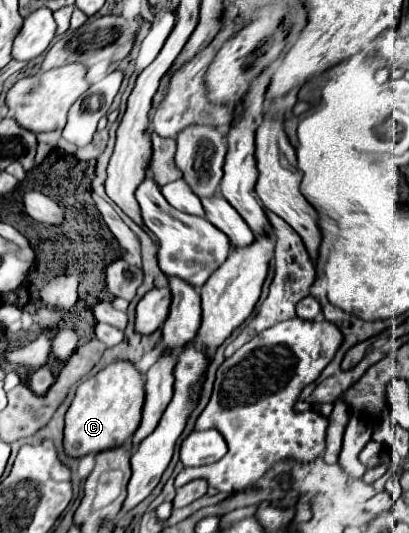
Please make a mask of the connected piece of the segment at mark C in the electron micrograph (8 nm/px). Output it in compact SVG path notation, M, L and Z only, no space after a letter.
M115 361L77 387L75 399L65 415L65 453L83 457L119 447L135 433L145 403L145 383L131 361Z

